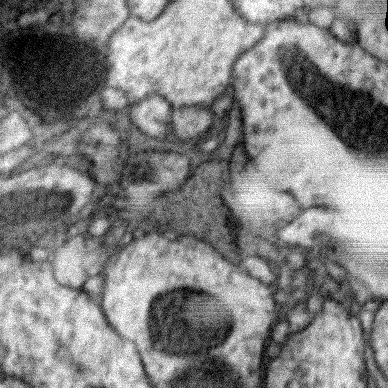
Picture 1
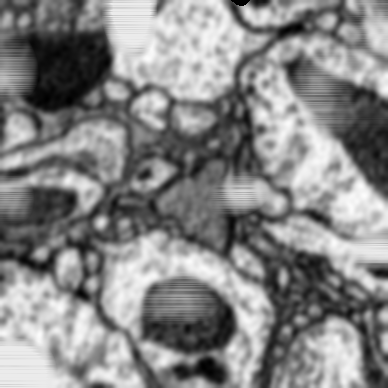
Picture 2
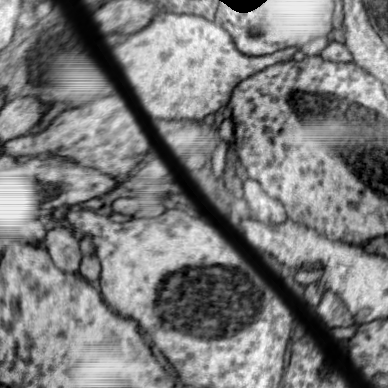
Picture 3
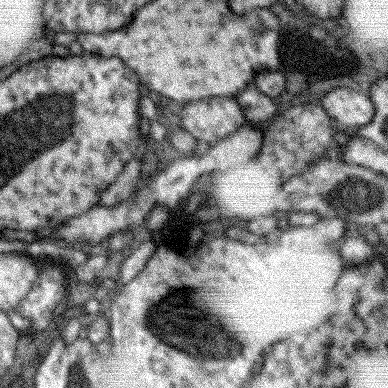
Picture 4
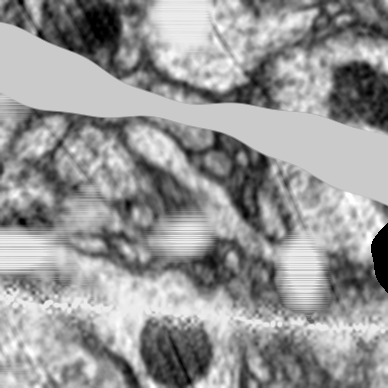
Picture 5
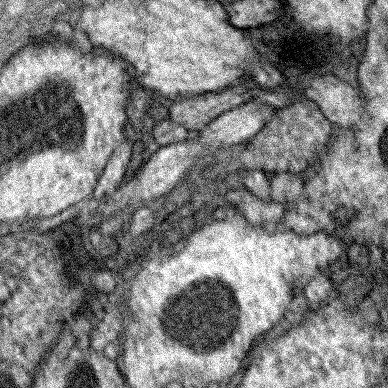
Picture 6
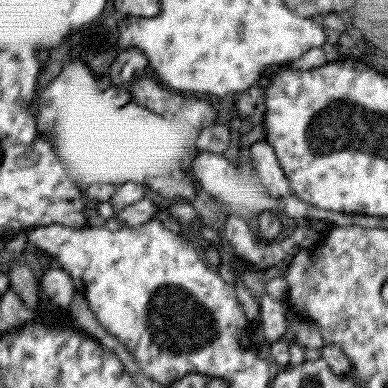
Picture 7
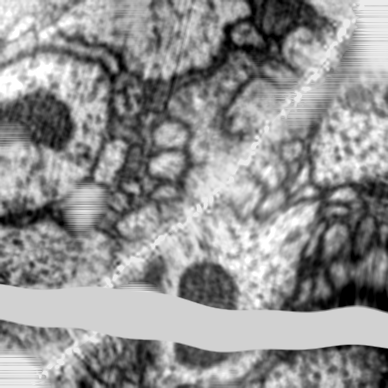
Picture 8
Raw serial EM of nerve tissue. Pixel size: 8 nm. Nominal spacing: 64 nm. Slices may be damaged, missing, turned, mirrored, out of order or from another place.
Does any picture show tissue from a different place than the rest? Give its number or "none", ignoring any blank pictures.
none

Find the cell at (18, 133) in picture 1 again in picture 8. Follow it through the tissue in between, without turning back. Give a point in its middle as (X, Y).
(298, 47)

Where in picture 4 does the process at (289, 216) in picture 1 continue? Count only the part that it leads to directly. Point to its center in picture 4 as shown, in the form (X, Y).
(119, 191)

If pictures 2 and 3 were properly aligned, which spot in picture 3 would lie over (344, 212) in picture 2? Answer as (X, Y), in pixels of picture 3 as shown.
(336, 213)

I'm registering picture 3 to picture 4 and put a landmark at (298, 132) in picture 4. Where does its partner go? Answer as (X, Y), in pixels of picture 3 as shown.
(97, 125)

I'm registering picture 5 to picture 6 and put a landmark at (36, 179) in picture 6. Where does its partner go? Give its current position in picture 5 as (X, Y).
(356, 212)

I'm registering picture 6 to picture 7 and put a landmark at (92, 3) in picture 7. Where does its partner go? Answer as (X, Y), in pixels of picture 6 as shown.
(301, 13)

